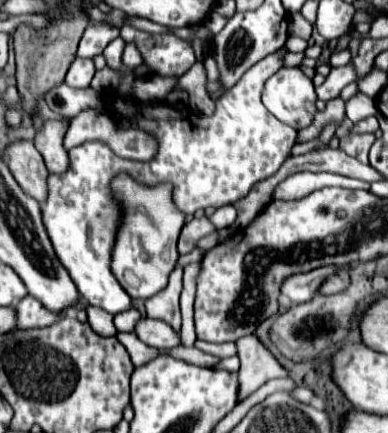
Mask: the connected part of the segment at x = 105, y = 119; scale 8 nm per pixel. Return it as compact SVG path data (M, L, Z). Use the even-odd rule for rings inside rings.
M83 110L79 116L75 116L71 120L71 126L67 130L67 136L65 136L65 148L71 150L83 142L89 142L89 140L97 140L97 142L103 142L107 144L117 156L121 158L129 158L129 160L141 160L141 162L147 162L147 160L153 160L153 156L157 154L157 140L153 134L141 130L141 128L119 128L112 116L107 110Z

